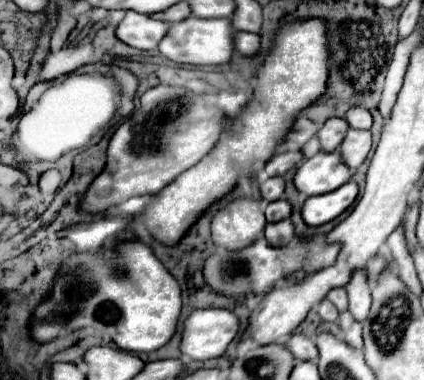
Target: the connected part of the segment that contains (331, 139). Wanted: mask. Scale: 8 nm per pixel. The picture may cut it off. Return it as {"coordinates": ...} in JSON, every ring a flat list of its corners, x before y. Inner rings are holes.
{"coordinates":[[339,117,327,119,323,129,319,131,323,151,335,151,341,145,341,141,345,139,347,129,349,129,349,123,345,119,339,119]]}

